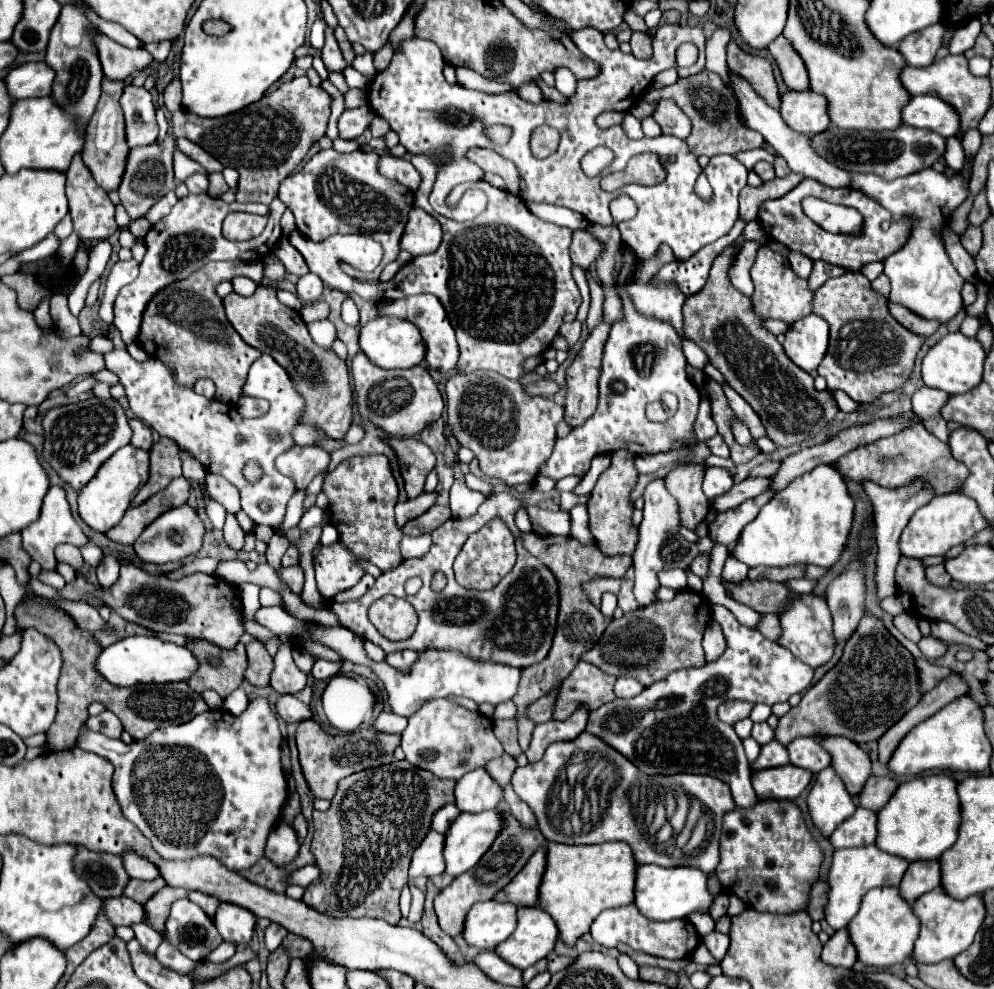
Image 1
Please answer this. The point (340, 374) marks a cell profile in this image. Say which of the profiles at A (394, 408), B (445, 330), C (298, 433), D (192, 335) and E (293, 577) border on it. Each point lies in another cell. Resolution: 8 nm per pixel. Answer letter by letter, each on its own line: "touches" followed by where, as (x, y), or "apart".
A: touches (353, 392)
B: apart
C: touches (314, 427)
D: touches (236, 330)
E: apart

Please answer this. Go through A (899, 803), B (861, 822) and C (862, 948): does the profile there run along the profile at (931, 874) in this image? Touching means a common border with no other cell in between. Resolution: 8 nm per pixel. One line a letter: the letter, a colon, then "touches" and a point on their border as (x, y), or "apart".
A: touches (923, 859)
B: apart
C: touches (902, 897)

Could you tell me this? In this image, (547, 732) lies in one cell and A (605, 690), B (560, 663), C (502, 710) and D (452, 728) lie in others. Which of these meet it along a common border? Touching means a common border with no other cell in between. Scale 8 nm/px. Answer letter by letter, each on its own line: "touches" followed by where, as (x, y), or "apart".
A: touches (572, 712)
B: touches (531, 737)
C: apart
D: apart

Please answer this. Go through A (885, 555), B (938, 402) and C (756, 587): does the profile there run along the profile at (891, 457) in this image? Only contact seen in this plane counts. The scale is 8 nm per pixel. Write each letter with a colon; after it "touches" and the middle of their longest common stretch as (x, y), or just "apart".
A: touches (902, 485)
B: touches (931, 433)
C: apart

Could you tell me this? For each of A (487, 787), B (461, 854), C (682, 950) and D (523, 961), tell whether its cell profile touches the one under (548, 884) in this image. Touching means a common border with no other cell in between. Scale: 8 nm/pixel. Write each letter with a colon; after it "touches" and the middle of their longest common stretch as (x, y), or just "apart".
A: apart
B: apart
C: touches (607, 909)
D: touches (550, 917)

